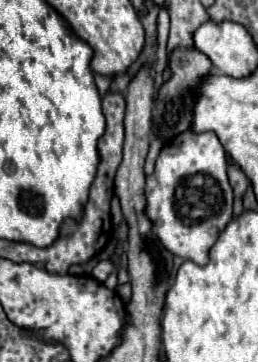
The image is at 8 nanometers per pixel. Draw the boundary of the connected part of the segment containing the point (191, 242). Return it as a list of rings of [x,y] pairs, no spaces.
[[[184,131],[166,143],[156,159],[154,173],[146,177],[144,197],[152,233],[162,245],[182,259],[198,265],[208,263],[208,251],[220,231],[232,219],[232,187],[226,175],[226,151],[212,131]]]

